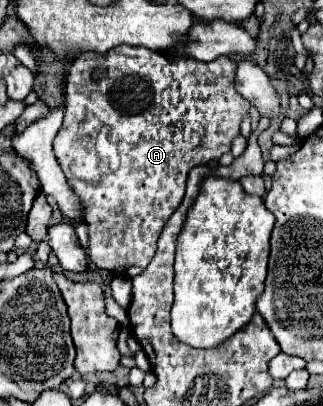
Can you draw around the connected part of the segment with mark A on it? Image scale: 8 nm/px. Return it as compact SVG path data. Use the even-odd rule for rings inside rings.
M120 45L116 49L110 49L108 53L86 51L86 53L80 53L74 59L74 63L70 67L70 73L68 73L64 123L54 137L54 153L58 157L58 163L60 163L62 171L68 177L70 185L74 185L76 195L84 201L84 207L86 207L84 217L86 217L86 227L88 227L88 233L90 233L90 261L98 269L108 269L116 275L126 275L126 277L134 277L140 271L144 271L146 265L152 261L152 257L156 253L156 241L158 241L166 221L170 219L170 215L182 203L190 169L196 167L196 165L206 165L214 159L218 161L224 153L230 151L232 139L240 133L240 121L242 121L244 113L250 111L250 103L234 89L232 77L234 77L234 69L232 69L232 59L230 57L218 57L212 63L200 63L200 61L192 61L192 59L176 59L176 57L166 55L166 53L156 53L156 51L150 51L150 49L144 49L144 47L130 47L130 45ZM96 69L104 69L104 77L100 81L94 81L92 75L90 75Z

